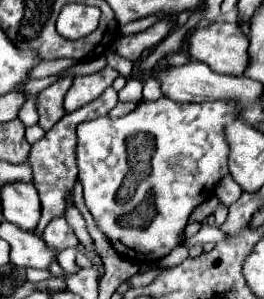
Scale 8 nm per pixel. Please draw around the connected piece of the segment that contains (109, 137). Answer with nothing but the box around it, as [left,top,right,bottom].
[76,97,240,261]

